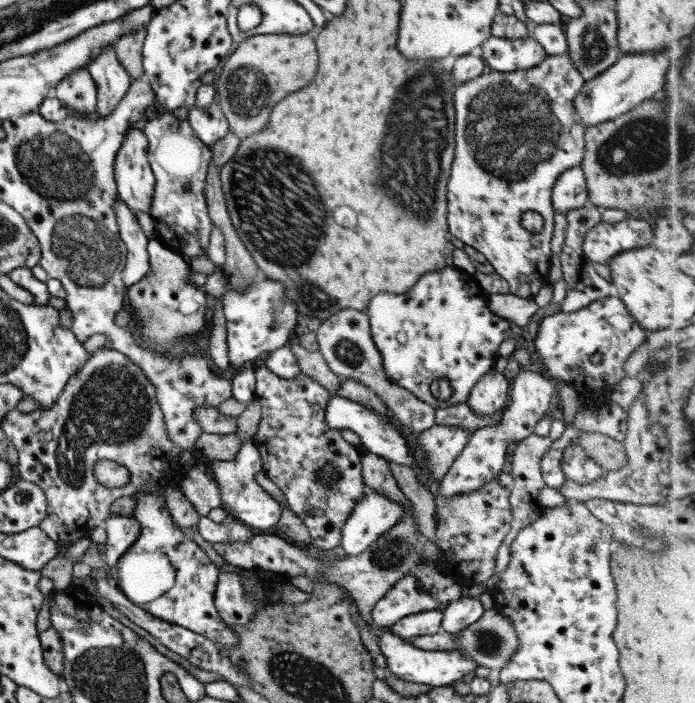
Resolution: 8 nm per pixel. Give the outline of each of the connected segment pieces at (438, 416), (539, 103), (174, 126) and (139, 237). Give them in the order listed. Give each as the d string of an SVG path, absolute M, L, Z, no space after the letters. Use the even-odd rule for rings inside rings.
M467 403L435 409L434 419L437 425L456 426L467 429L470 433L484 426L493 426L499 422L501 411L490 415L476 415Z
M564 53L558 56L546 56L537 66L531 69L517 70L515 72L493 72L487 70L481 76L461 83L453 92L453 106L455 106L455 154L449 169L447 179L447 226L449 234L461 240L463 244L475 248L477 252L483 254L487 262L494 268L494 272L501 278L506 279L509 293L529 299L537 294L539 288L549 282L548 268L552 252L550 251L550 240L554 227L554 210L550 201L551 189L557 176L564 170L573 166L579 166L584 154L584 126L576 117L573 99L584 84L583 79L569 60L569 56ZM525 211L533 211L540 214L543 219L543 226L537 232L529 232L520 225L520 216Z
M169 111L140 125L147 140L146 156L154 174L154 191L149 216L155 238L179 256L206 255L212 224L204 201L204 186L212 153L193 134L186 119L179 120Z
M114 196L113 208L115 211L116 227L119 238L126 248L126 259L122 270L123 286L128 288L139 282L150 270L146 244L148 237L138 226L135 215L127 205Z

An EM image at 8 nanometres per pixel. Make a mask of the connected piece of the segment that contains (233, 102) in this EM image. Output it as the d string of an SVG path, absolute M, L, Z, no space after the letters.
M312 32L305 35L287 35L282 38L277 34L256 35L234 45L229 55L223 59L216 70L215 101L220 113L227 121L228 130L239 140L265 128L265 126L261 126L261 112L265 112L265 110L269 112L289 92L295 92L311 82L311 78L317 70L317 50L315 50L311 36L313 36Z

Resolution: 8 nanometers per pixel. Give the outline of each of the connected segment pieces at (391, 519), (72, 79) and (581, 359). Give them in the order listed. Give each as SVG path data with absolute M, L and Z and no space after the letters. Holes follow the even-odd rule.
M365 488L365 494L353 506L349 518L345 520L340 536L340 546L344 555L357 556L368 546L385 535L403 517L399 504L389 500L377 491Z
M85 68L75 69L61 79L50 95L75 112L89 113L96 108L96 87Z
M613 293L579 310L559 310L543 317L539 322L531 356L541 366L540 374L557 384L571 384L583 399L588 399L593 392L597 394L601 388L613 386L613 382L625 376L623 363L645 340L645 335L646 331L637 326L637 322ZM595 353L600 355L600 361L592 365L590 357Z

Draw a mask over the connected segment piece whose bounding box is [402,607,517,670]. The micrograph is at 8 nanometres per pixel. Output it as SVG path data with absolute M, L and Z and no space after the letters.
M496 607L484 611L484 613L477 618L477 621L474 621L469 627L459 631L457 635L449 635L449 633L441 630L435 635L419 636L402 641L419 650L461 651L464 655L471 658L471 660L474 660L477 663L477 667L484 666L489 670L500 670L504 664L507 664L509 657L517 648L517 637L515 637L515 631L513 631L511 623L507 621L507 618L501 616L501 614L497 614Z

